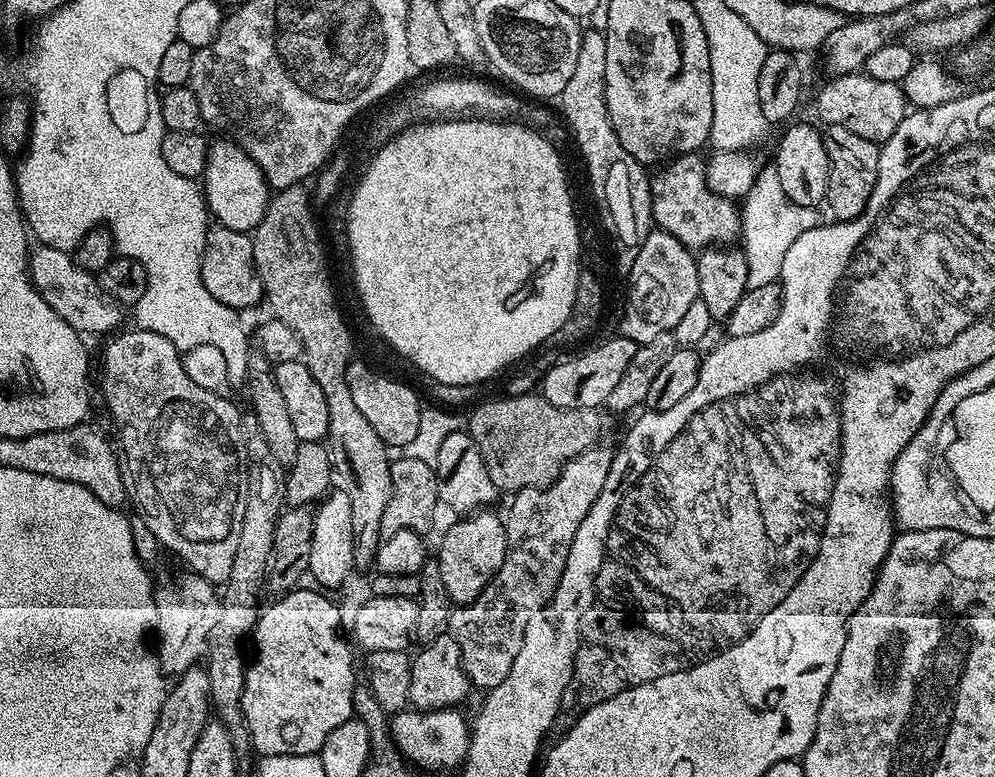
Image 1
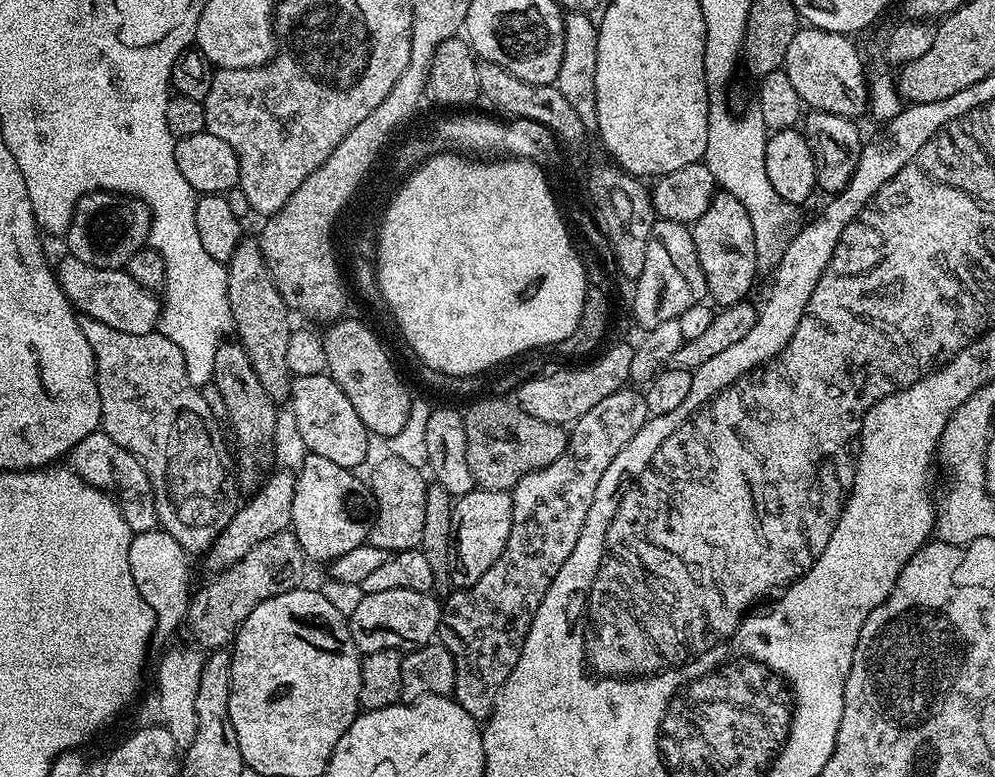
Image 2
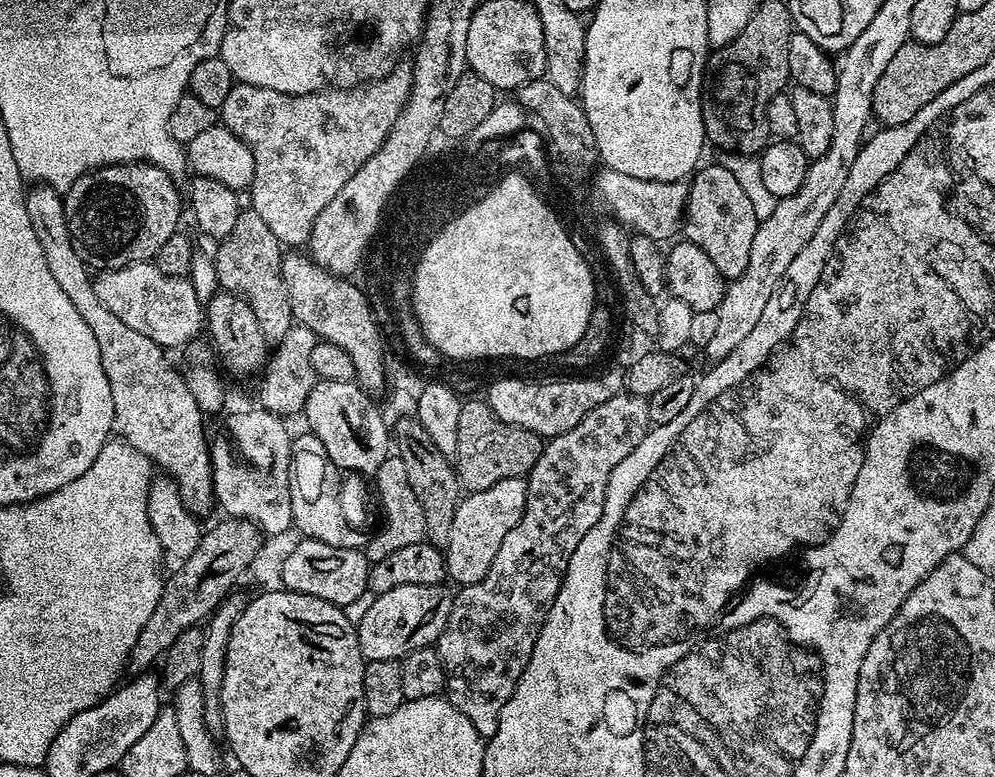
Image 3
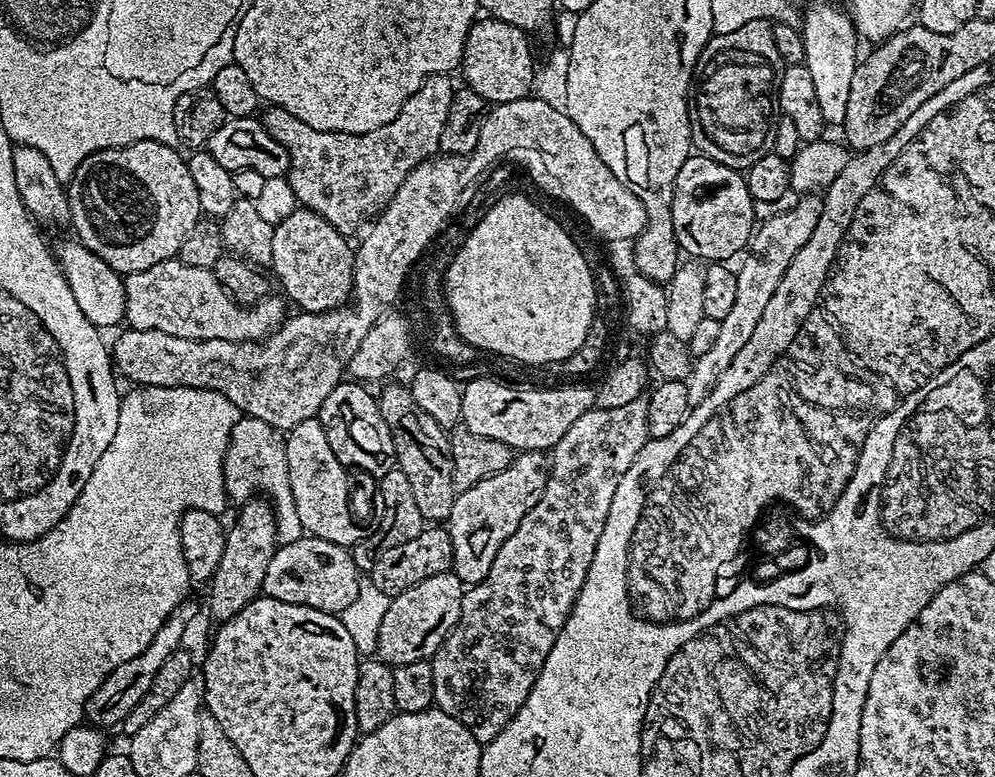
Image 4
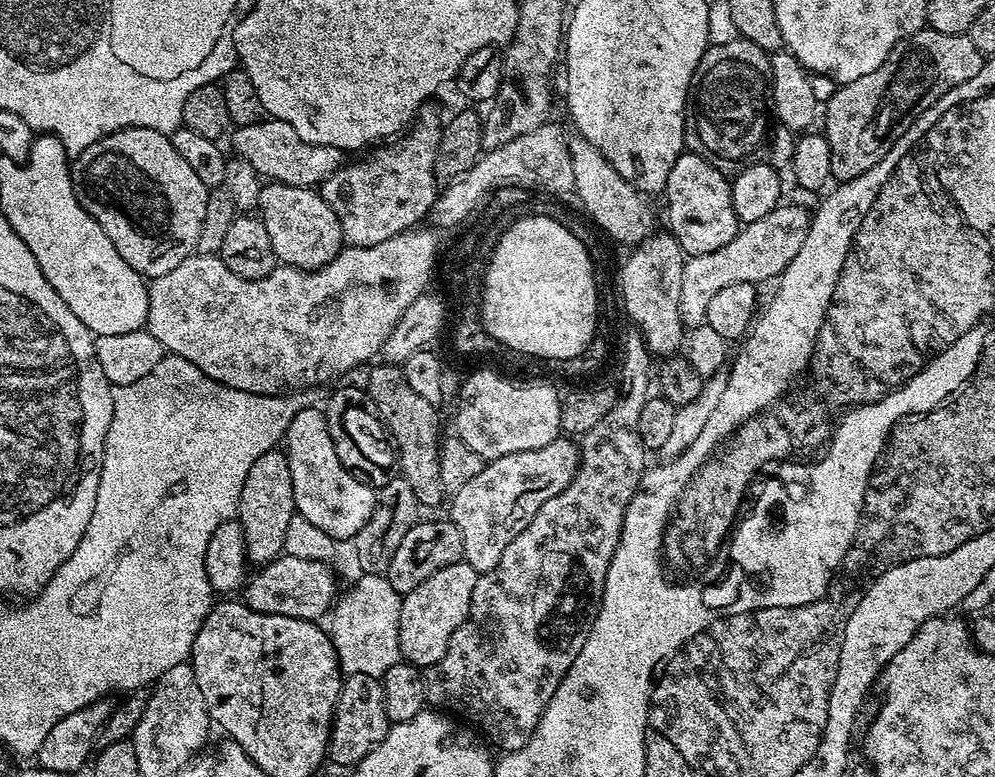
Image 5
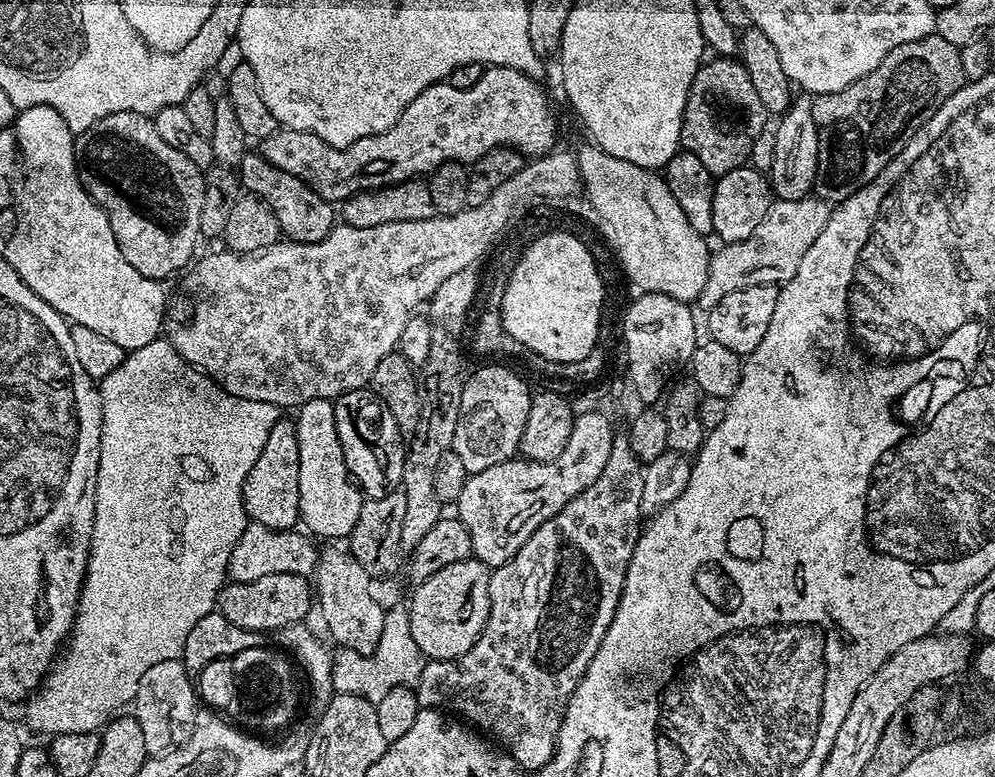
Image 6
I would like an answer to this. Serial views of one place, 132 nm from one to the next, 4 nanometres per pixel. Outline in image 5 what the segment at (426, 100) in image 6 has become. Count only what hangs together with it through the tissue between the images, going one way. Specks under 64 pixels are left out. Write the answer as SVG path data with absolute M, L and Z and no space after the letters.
M268 118L263 124L242 126L236 128L231 136L233 148L231 151L246 162L250 162L257 176L268 182L299 188L316 188L323 184L327 176L334 174L342 164L342 156L337 149L318 146L298 138L298 134L294 134L294 126L281 120Z

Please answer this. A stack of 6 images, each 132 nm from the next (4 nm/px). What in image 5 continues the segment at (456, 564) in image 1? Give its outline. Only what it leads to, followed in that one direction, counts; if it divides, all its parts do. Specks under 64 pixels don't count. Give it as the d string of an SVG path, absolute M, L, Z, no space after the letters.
M557 438L538 450L522 450L518 454L497 456L495 460L487 461L482 474L474 474L474 478L470 478L470 482L466 482L466 486L462 486L462 490L451 497L450 518L456 523L458 530L462 530L463 563L474 566L478 574L494 570L494 566L498 566L498 558L502 558L502 550L506 550L506 546L510 546L510 542L514 542L514 538L518 538L518 534L522 534L522 530L530 526L534 514L538 514L538 510L542 510L542 506L550 502L554 494L562 494L562 490L570 486L576 465L580 462L580 450L573 441L571 444L564 439L568 438Z

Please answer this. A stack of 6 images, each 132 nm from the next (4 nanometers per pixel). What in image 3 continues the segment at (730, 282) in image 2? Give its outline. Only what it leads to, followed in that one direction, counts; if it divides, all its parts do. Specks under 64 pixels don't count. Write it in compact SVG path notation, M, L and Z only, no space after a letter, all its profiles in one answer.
M723 163L706 164L691 177L688 184L688 207L684 213L682 236L698 246L698 250L704 251L706 258L718 266L725 281L731 282L744 273L746 262L750 262L750 246L754 242L758 221L754 206L750 206L750 198L746 198L738 178L734 178Z

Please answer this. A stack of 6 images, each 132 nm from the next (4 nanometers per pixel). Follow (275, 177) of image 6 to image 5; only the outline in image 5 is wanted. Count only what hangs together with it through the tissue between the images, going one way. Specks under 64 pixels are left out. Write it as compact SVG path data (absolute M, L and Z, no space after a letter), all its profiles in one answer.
M265 183L260 189L258 212L266 226L266 234L270 234L270 246L274 246L274 254L281 265L315 272L329 264L345 247L342 226L316 188Z

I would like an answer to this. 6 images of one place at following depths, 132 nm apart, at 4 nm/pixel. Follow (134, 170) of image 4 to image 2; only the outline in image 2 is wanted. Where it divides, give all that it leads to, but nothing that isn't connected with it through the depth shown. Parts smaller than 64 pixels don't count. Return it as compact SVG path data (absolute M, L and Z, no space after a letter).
M91 192L76 203L76 209L66 233L67 251L74 258L95 268L123 269L130 262L130 258L134 258L134 254L138 254L138 250L148 244L151 225L152 211L141 200L127 200L115 192Z

